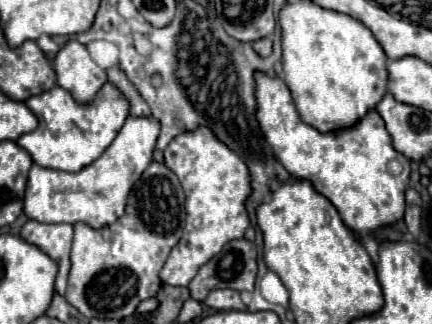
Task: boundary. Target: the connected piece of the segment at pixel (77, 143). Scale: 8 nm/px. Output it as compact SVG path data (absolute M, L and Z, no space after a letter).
M111 82L99 90L91 104L77 104L67 90L55 86L43 94L31 96L25 106L37 116L39 126L37 130L21 136L17 144L31 154L37 166L65 172L79 172L81 168L95 162L115 140L125 118L129 116L129 102Z

